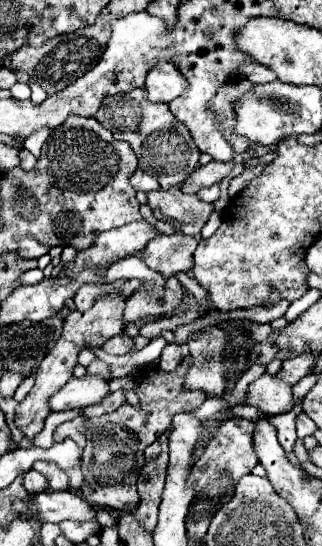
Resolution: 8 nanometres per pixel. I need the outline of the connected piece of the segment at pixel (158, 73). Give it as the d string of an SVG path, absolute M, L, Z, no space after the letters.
M160 62L148 72L144 88L148 90L150 102L166 102L168 104L186 92L188 82L180 74L180 70L174 68L172 62Z

